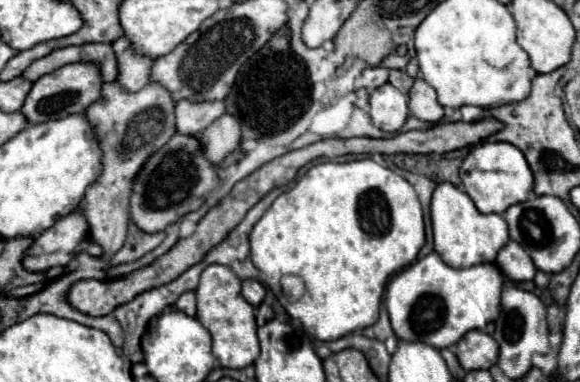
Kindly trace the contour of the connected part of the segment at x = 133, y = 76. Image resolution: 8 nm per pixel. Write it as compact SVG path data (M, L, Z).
M123 37L113 43L113 51L119 69L115 81L129 93L143 89L149 83L149 67L153 65L153 59L141 59L141 55L133 55L133 51L129 51L129 43L125 43Z

